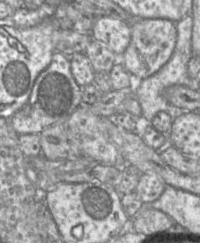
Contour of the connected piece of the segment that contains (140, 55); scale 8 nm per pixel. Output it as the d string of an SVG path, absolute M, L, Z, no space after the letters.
M147 18L130 24L130 43L119 62L135 80L153 75L169 61L177 39L175 24L168 19Z

